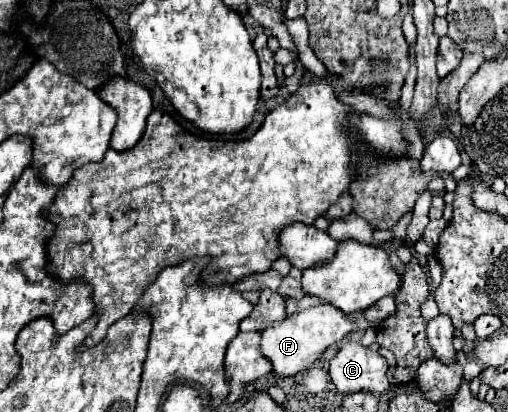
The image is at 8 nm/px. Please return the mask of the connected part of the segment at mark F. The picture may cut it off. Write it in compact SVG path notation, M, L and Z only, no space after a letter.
M320 304L308 310L302 310L294 316L288 316L282 322L272 324L268 330L262 332L262 354L266 360L270 360L272 370L276 376L296 376L298 372L308 370L320 356L326 352L332 344L340 342L354 322L348 320L348 316L342 310L336 310L332 304Z

